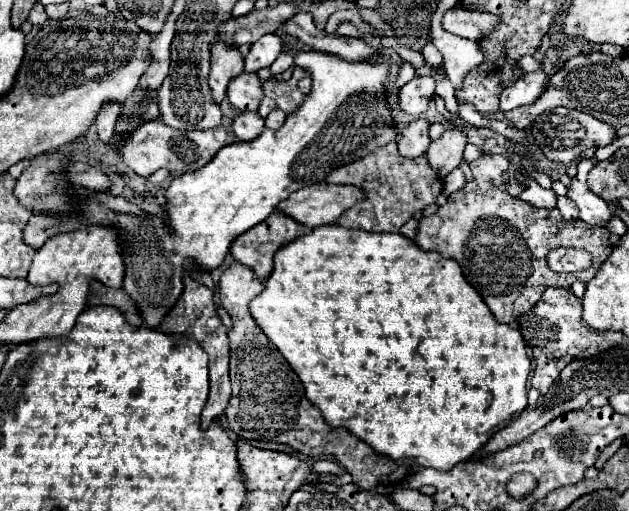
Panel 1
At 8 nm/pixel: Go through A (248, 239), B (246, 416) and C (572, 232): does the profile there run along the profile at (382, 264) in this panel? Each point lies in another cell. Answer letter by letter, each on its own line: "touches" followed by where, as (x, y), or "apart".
A: touches (282, 246)
B: touches (304, 386)
C: touches (466, 281)

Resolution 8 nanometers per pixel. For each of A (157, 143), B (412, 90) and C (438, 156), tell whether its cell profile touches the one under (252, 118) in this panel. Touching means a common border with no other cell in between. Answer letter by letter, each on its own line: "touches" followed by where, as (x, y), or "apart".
A: touches (233, 133)
B: apart
C: apart

